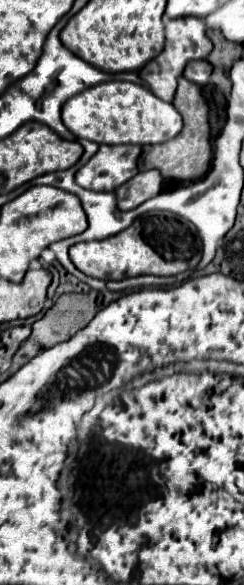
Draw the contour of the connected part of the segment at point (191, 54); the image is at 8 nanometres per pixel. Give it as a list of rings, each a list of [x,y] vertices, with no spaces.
[[[182,16],[182,18],[168,20],[166,22],[166,44],[164,44],[164,50],[140,70],[140,76],[146,80],[148,88],[158,98],[162,98],[166,102],[172,102],[172,98],[176,94],[176,80],[178,80],[178,76],[182,76],[186,64],[190,60],[206,58],[210,52],[212,52],[212,42],[206,36],[206,24],[204,24],[202,18]]]

